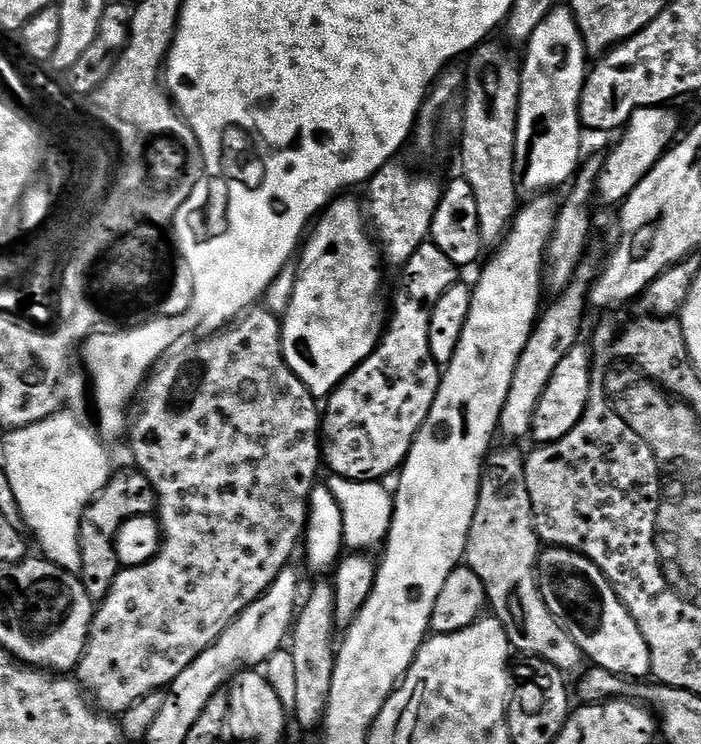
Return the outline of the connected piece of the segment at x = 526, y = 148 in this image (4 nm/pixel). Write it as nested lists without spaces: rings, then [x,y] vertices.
[[[571,7],[555,8],[542,22],[538,30],[530,34],[523,49],[524,60],[520,64],[520,101],[516,122],[516,186],[525,197],[547,193],[548,188],[567,185],[575,177],[581,163],[580,156],[580,95],[584,89],[584,77],[590,71],[590,60],[586,55],[584,39],[572,17]]]

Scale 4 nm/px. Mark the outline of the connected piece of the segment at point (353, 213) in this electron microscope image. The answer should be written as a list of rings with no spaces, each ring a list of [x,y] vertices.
[[[344,194],[333,200],[311,225],[298,256],[300,266],[295,269],[293,298],[282,315],[284,361],[317,398],[331,396],[334,389],[373,352],[386,327],[386,300],[380,297],[384,288],[384,272],[380,269],[382,253],[366,223],[361,201],[359,204],[350,197]]]

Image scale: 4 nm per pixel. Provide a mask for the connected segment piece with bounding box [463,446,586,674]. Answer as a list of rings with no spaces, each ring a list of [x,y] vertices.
[[[497,447],[489,452],[484,472],[480,475],[478,506],[474,510],[474,522],[470,522],[470,534],[466,538],[463,563],[470,570],[474,570],[474,574],[478,574],[488,595],[487,607],[491,615],[496,616],[498,622],[502,622],[506,630],[506,638],[521,657],[542,658],[542,662],[548,662],[550,666],[554,666],[562,673],[576,674],[585,667],[584,652],[578,646],[578,642],[574,642],[574,638],[570,638],[570,634],[562,630],[554,614],[550,614],[550,606],[546,606],[536,581],[536,563],[542,551],[542,541],[534,526],[530,490],[526,490],[526,470],[524,469],[526,456],[523,451],[520,453],[516,449],[519,447],[504,447],[508,448]]]

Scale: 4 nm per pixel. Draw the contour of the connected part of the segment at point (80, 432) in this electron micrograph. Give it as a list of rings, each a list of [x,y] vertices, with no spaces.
[[[67,411],[57,412],[42,422],[34,422],[25,428],[13,428],[4,440],[3,471],[8,473],[10,486],[18,498],[22,510],[24,528],[32,531],[31,539],[40,543],[43,559],[49,560],[68,572],[79,573],[82,566],[82,554],[78,546],[78,530],[86,506],[102,491],[106,482],[110,482],[114,471],[112,456],[108,453],[109,445],[95,431],[92,432],[76,416],[68,416]]]

